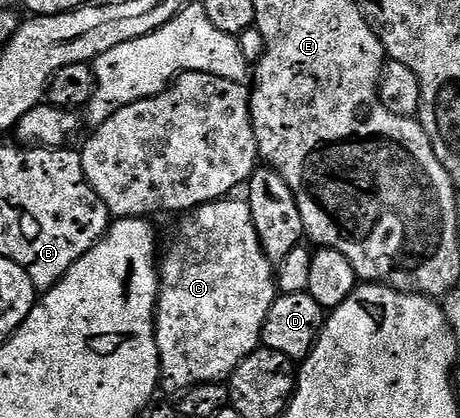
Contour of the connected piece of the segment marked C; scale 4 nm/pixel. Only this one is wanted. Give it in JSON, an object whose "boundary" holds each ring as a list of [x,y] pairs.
{"boundary":[[[226,197],[217,199],[213,203],[204,203],[202,207],[195,207],[180,216],[177,228],[169,239],[169,252],[162,254],[159,259],[159,290],[157,293],[157,313],[153,325],[153,332],[157,338],[159,361],[161,362],[161,378],[163,387],[176,393],[194,387],[196,383],[216,383],[224,380],[242,363],[253,351],[261,347],[261,330],[263,321],[267,321],[267,313],[279,294],[275,278],[274,264],[263,253],[259,235],[255,233],[255,221],[251,221],[251,209],[244,198]]]}

